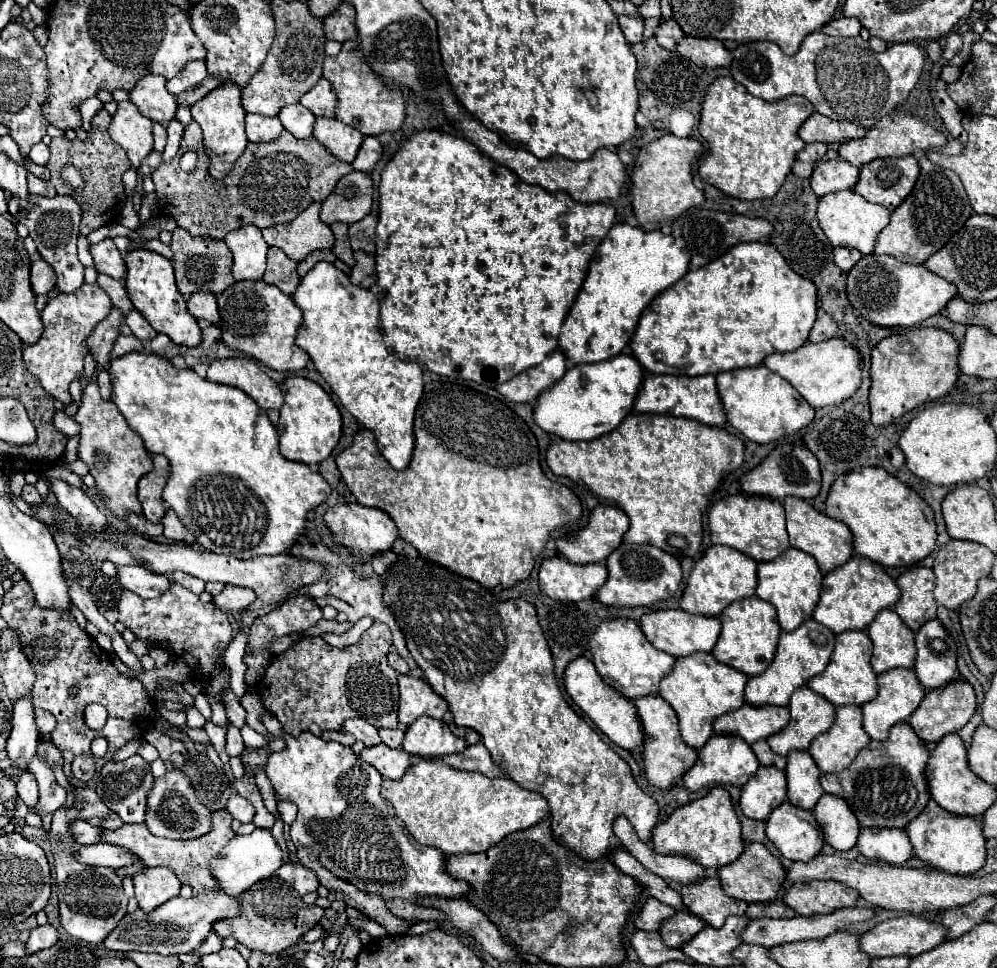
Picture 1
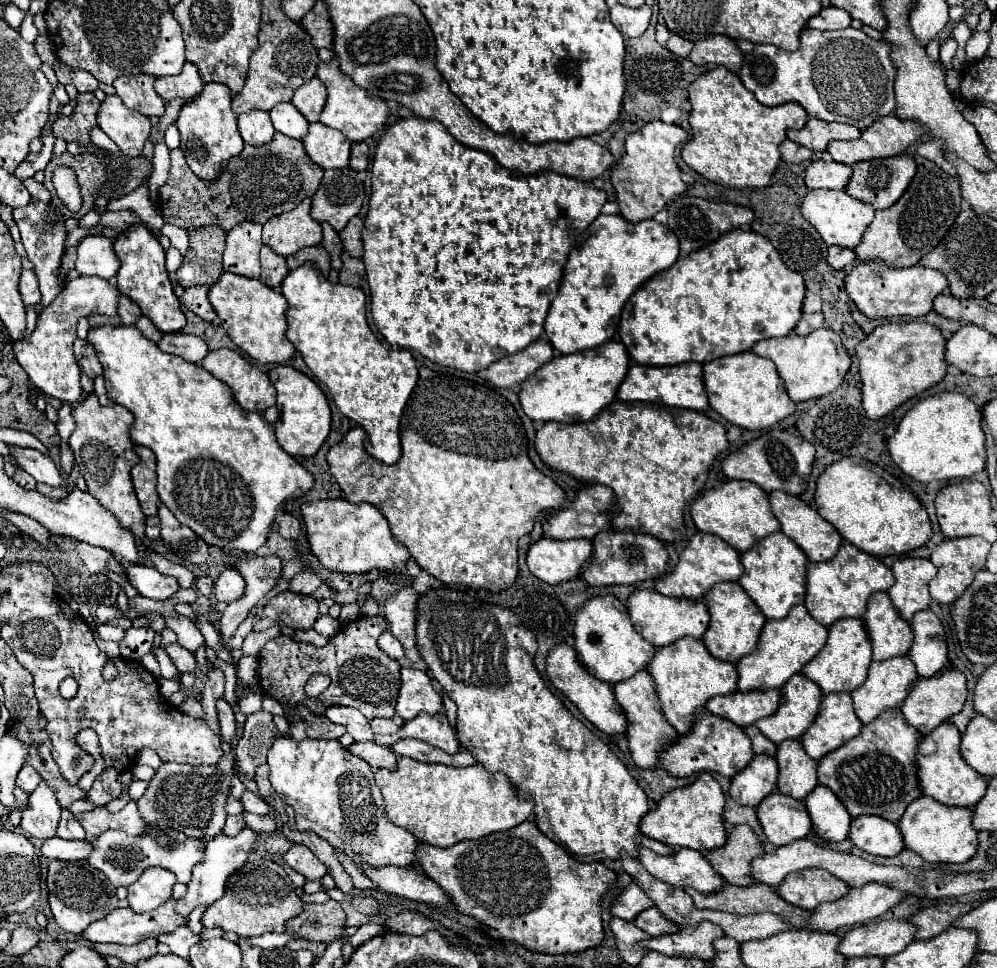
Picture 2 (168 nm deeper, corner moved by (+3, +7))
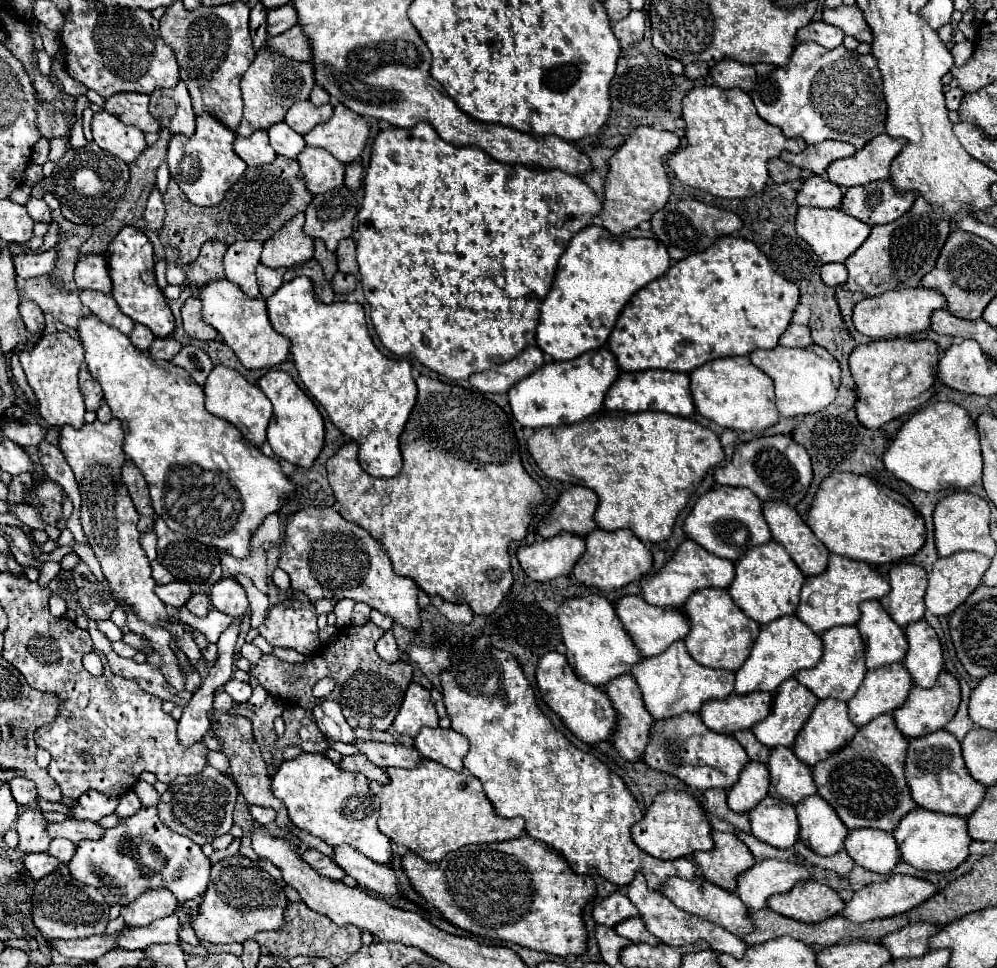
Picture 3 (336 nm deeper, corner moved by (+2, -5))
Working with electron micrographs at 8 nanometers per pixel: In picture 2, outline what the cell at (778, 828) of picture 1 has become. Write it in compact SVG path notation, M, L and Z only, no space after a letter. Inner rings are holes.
M771 793L757 805L757 819L773 845L803 839L811 829L811 819L803 801L789 795Z

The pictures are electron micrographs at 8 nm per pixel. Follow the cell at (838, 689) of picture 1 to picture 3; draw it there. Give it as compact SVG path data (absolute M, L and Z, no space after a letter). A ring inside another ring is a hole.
M832 627L830 631L824 631L822 635L824 641L824 655L820 659L820 663L814 669L802 669L798 671L798 675L794 675L802 685L806 685L818 699L838 699L838 701L848 701L850 697L856 695L856 691L860 689L860 683L866 675L866 649L864 649L864 641L860 637L858 627Z

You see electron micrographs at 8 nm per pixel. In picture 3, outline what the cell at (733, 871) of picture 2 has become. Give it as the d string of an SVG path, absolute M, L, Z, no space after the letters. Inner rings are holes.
M714 831L712 839L714 849L698 851L694 855L694 861L708 881L734 893L738 887L736 877L756 863L754 855L732 831Z

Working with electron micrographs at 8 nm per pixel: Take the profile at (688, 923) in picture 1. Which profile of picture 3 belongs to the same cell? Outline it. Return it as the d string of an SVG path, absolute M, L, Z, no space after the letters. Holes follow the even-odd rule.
M632 917L632 919L626 919L626 923L620 923L616 927L616 933L630 939L632 943L648 943L648 945L660 945L662 941L658 937L654 937L646 925L642 923L642 917Z

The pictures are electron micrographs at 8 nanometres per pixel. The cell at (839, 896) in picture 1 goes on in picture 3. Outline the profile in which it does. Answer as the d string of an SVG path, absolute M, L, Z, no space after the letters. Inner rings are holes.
M800 881L792 891L770 897L768 907L802 923L820 923L832 915L838 915L844 909L844 901L824 883Z

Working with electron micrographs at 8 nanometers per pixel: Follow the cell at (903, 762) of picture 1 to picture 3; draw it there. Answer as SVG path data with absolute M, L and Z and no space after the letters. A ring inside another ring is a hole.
M880 715L866 727L858 729L854 739L812 767L818 795L824 797L848 829L874 827L892 833L900 819L916 809L904 775L908 739L898 731L892 715Z

